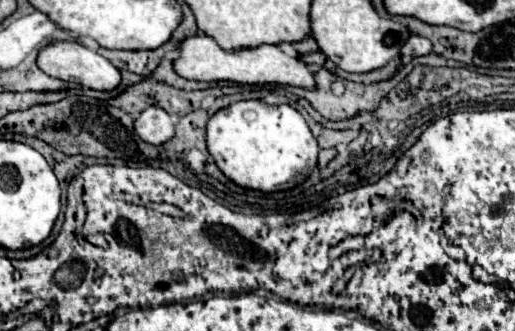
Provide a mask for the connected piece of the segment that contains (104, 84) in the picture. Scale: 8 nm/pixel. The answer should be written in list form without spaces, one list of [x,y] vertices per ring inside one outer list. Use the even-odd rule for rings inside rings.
[[[52,42],[48,46],[44,46],[38,52],[38,68],[42,68],[42,72],[46,72],[48,76],[84,86],[84,88],[94,88],[94,90],[112,90],[120,84],[120,72],[114,64],[110,64],[104,56],[100,56],[98,52],[82,46],[80,42]]]

